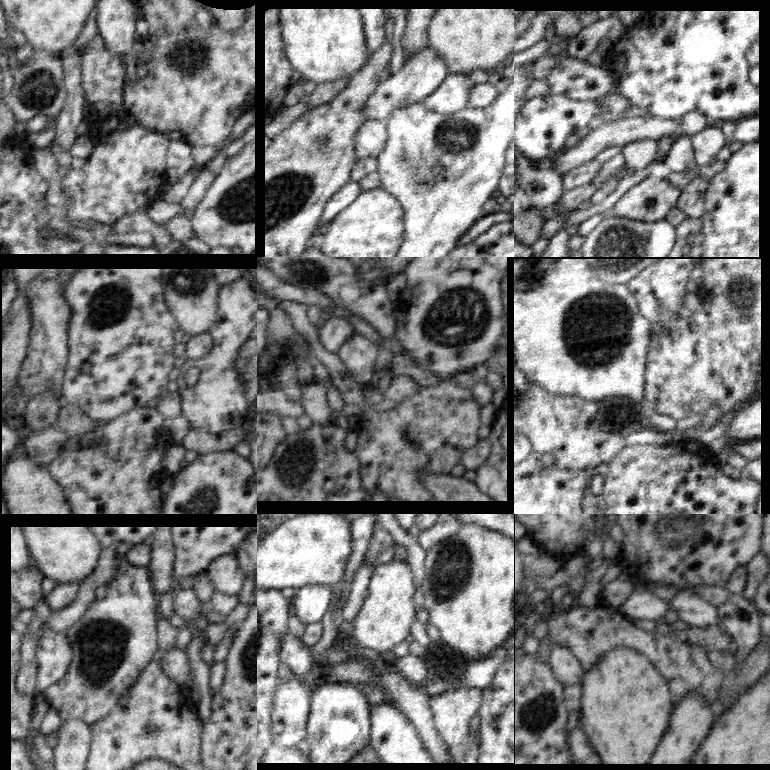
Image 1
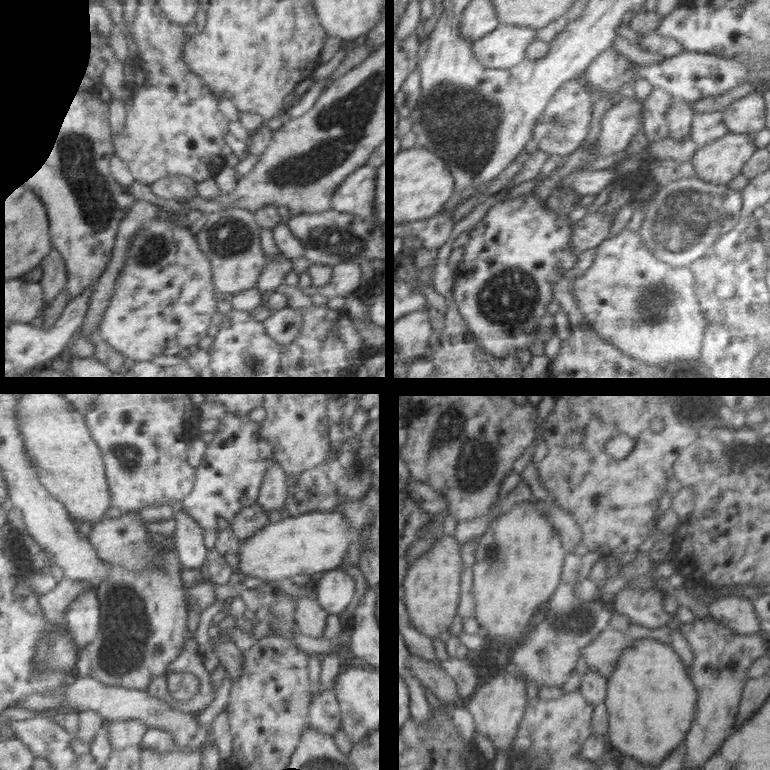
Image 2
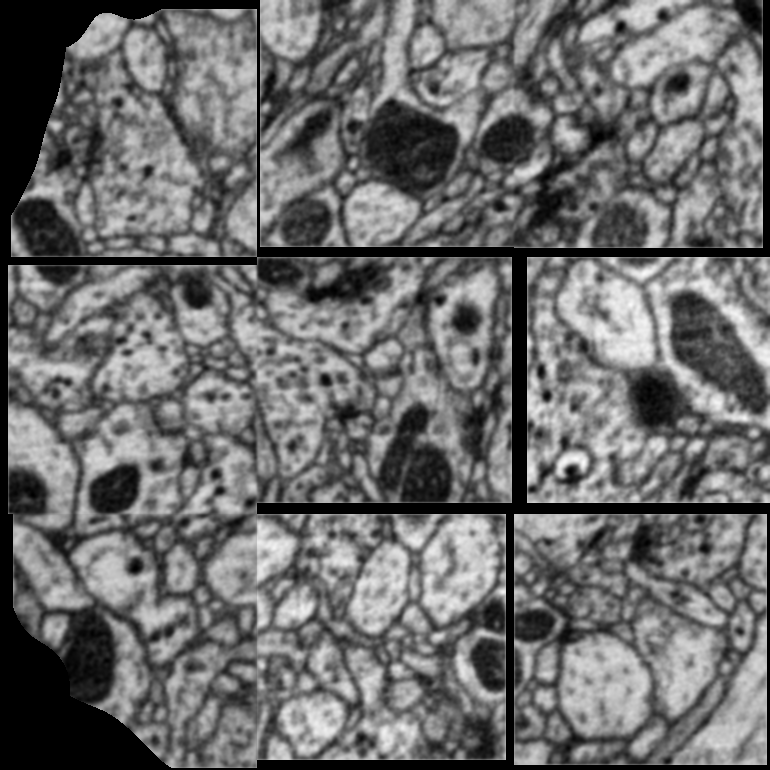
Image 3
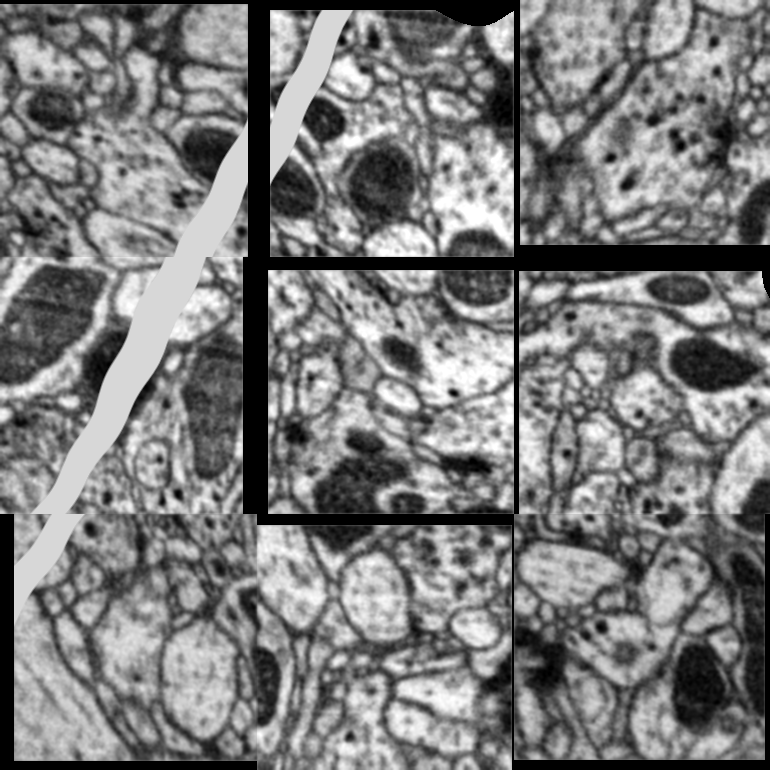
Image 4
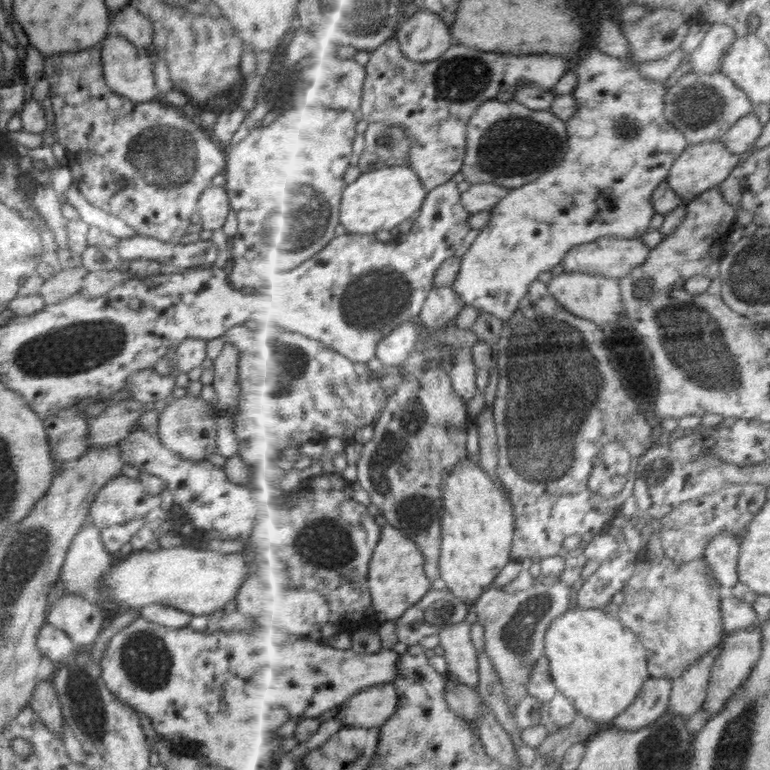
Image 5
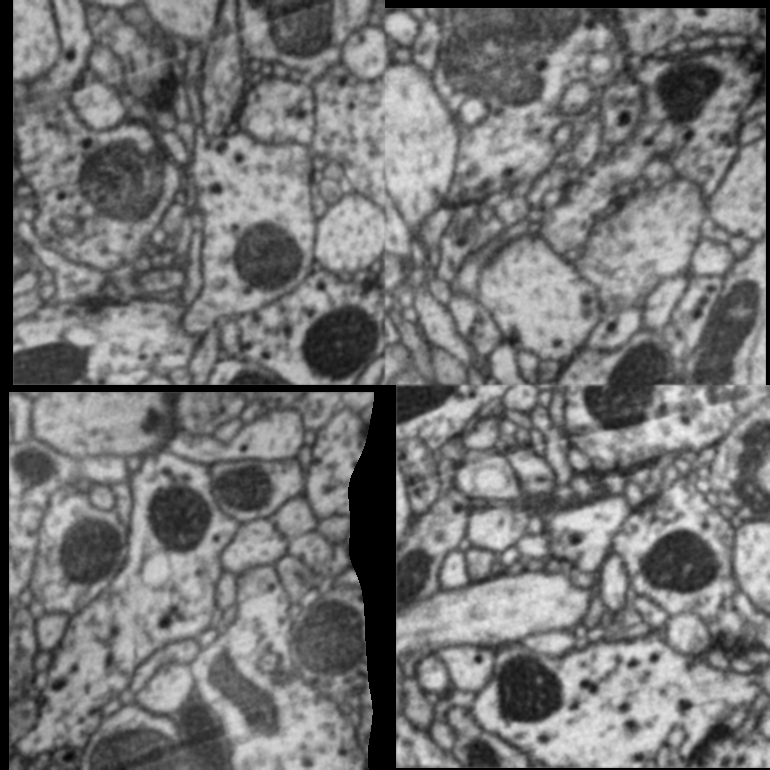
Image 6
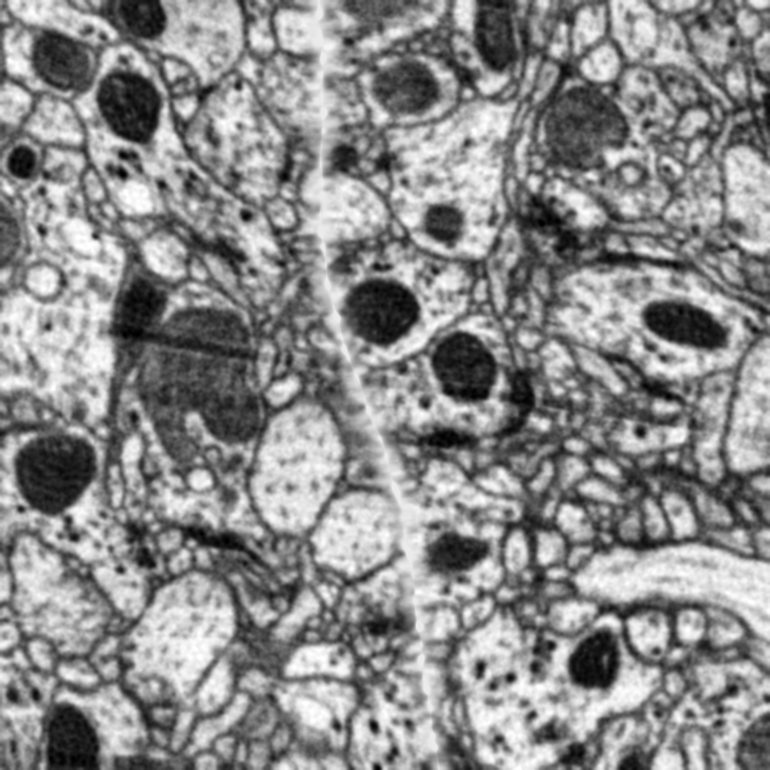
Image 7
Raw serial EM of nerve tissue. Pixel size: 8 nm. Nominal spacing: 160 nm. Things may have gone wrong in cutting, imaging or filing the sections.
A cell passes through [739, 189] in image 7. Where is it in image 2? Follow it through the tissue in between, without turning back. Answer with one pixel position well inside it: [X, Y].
[13, 228]

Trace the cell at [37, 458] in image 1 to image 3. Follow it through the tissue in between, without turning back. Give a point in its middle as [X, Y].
[74, 426]

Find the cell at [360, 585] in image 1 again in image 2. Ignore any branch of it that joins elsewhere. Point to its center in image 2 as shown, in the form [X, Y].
[422, 647]

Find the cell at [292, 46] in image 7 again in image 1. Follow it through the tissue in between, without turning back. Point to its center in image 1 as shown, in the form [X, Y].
[424, 71]

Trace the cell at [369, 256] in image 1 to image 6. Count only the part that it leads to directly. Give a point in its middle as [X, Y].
[359, 231]

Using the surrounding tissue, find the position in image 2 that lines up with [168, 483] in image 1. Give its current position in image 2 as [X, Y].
[195, 445]

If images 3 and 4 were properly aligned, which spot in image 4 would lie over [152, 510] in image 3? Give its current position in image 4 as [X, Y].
[638, 516]

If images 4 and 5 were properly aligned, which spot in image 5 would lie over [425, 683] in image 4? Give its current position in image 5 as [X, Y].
[345, 669]

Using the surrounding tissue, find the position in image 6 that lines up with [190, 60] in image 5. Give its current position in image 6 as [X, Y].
[144, 80]

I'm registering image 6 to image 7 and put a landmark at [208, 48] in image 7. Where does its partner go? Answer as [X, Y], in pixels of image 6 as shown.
[83, 450]

